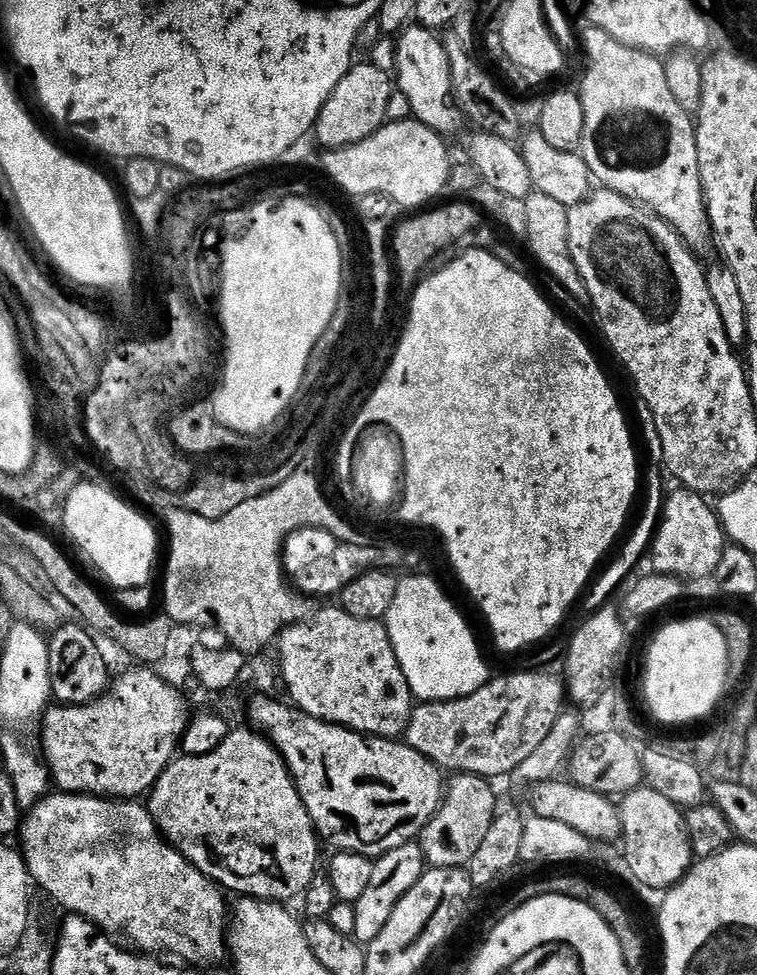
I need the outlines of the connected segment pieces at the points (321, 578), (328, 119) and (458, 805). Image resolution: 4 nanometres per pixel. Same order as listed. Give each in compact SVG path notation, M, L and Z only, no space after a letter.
M299 528L284 546L284 571L287 579L309 598L339 597L341 590L350 586L354 578L377 570L380 570L380 558L372 558L372 547L350 546L321 528Z
M371 62L353 63L346 78L338 82L334 94L330 94L330 98L322 106L320 116L316 119L314 136L317 136L328 150L345 148L370 138L379 128L383 128L388 120L386 106L390 106L393 91L394 80L387 71L378 69Z
M456 774L447 781L444 803L434 814L424 831L418 837L418 843L424 851L424 859L433 868L464 868L471 865L478 846L486 839L492 825L492 819L498 815L496 792L483 776L465 776Z

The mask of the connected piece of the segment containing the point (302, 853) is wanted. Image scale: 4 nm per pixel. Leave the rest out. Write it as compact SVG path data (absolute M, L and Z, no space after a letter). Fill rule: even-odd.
M233 727L228 733L226 742L222 742L222 746L218 746L218 750L214 750L210 754L202 754L201 756L177 755L158 778L155 788L152 789L150 795L147 797L146 807L154 818L154 822L160 827L161 835L164 836L169 844L172 844L194 867L197 867L202 874L208 876L221 889L227 890L229 893L231 893L230 891L237 892L235 894L237 897L252 896L256 900L289 902L288 900L294 899L295 896L296 899L303 897L311 884L311 880L321 867L320 847L322 847L322 841L296 789L296 782L290 774L286 762L280 757L280 752L272 745L271 740L251 727Z

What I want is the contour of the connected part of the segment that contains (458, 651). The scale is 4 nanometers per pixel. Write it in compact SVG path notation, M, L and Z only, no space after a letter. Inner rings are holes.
M408 574L400 580L398 594L394 594L394 602L390 605L386 617L386 627L390 634L390 642L394 646L394 654L398 654L398 662L402 666L402 674L406 674L406 682L410 686L413 697L417 701L457 700L463 696L474 694L488 683L490 673L480 648L476 645L476 636L464 616L448 601L448 596L428 576Z

